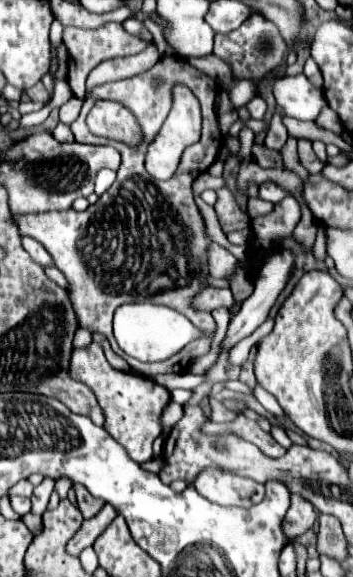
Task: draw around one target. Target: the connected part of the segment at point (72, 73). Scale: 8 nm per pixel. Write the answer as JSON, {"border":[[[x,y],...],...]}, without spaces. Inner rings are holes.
{"border":[[[107,22],[107,24],[103,24],[103,26],[95,28],[95,30],[83,30],[83,28],[75,28],[75,26],[67,26],[67,28],[63,28],[63,44],[67,46],[67,54],[69,54],[69,60],[67,60],[67,66],[69,66],[67,82],[69,82],[69,86],[71,86],[71,90],[73,90],[73,94],[77,98],[85,96],[87,76],[97,64],[101,64],[103,60],[109,60],[109,58],[139,54],[147,46],[151,46],[149,40],[141,40],[137,36],[129,36],[119,22]]]}

